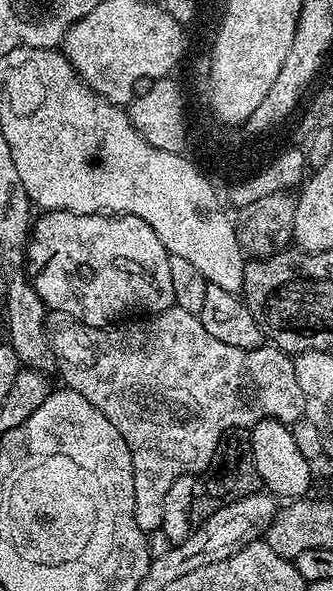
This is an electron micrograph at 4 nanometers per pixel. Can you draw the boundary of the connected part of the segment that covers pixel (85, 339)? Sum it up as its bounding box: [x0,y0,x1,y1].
[50,304,305,532]

